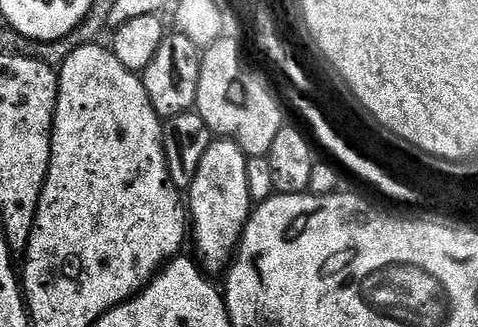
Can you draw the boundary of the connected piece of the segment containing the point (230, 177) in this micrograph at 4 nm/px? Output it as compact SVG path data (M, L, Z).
M214 139L187 188L187 210L191 219L191 232L195 234L196 257L208 273L222 273L230 265L252 214L253 201L247 178L248 159L248 155L233 141Z

